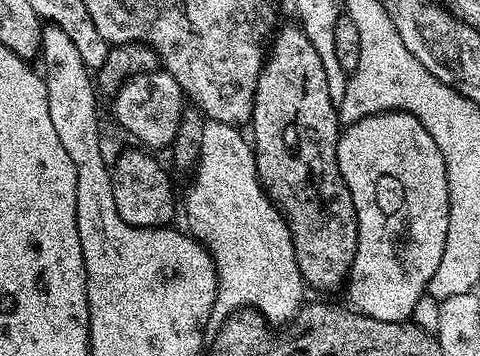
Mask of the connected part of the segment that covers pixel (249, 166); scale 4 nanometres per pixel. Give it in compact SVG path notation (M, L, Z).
M211 120L205 121L204 131L202 132L202 152L200 153L200 161L196 163L194 177L196 179L192 182L192 187L188 190L188 226L193 238L204 243L208 247L208 253L212 255L212 263L216 266L216 289L212 299L212 315L208 321L209 327L218 328L224 321L230 317L235 310L243 310L251 308L269 324L275 322L284 322L280 324L288 324L288 322L297 317L301 313L300 301L304 298L304 290L306 291L306 283L303 276L300 274L298 268L298 260L296 259L296 245L292 242L292 233L288 227L287 222L284 221L279 210L272 205L271 198L264 193L263 186L260 185L260 177L256 171L256 156L252 153L252 147L249 139L244 138L239 129L230 124L222 124L221 122L213 122Z

